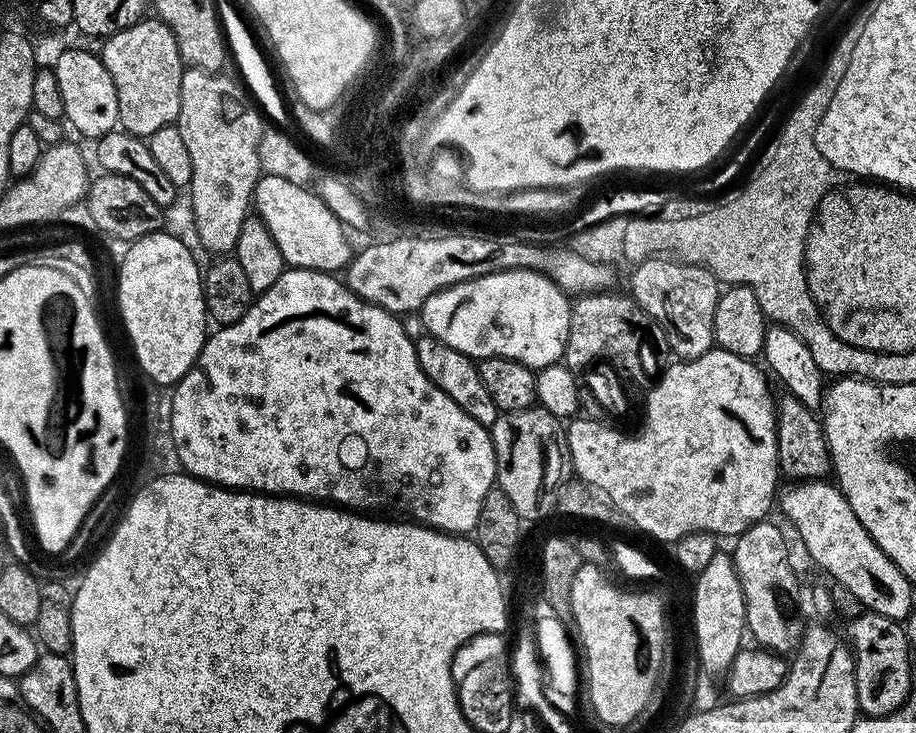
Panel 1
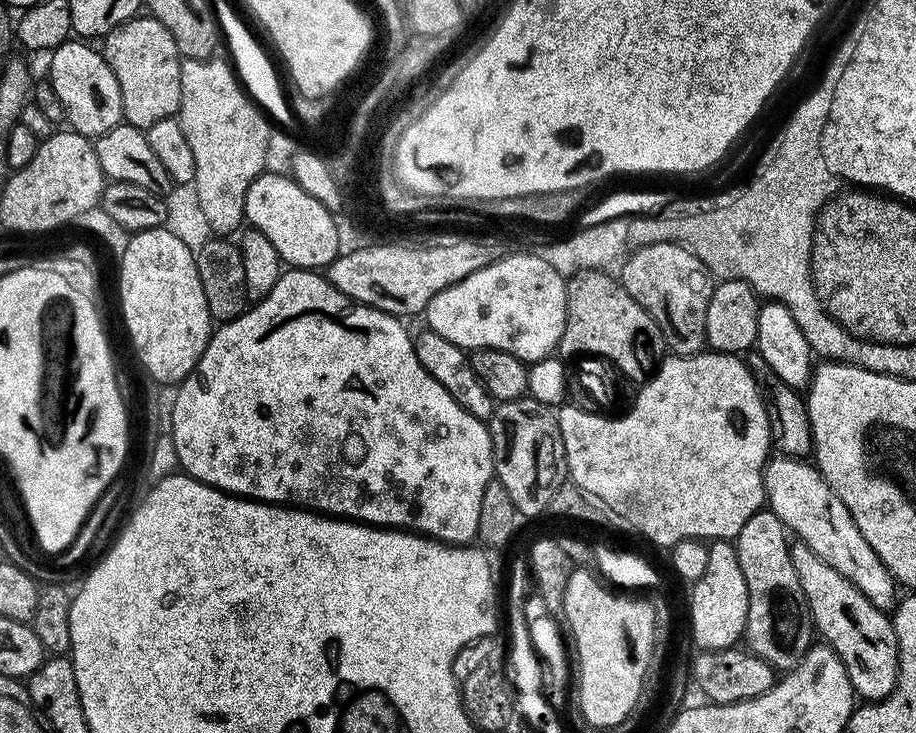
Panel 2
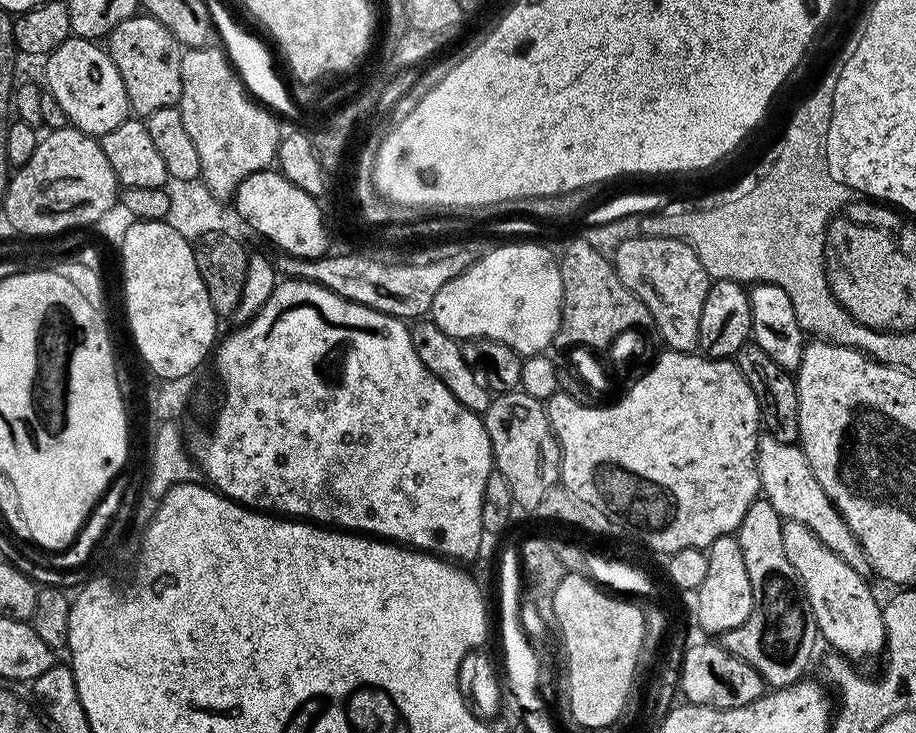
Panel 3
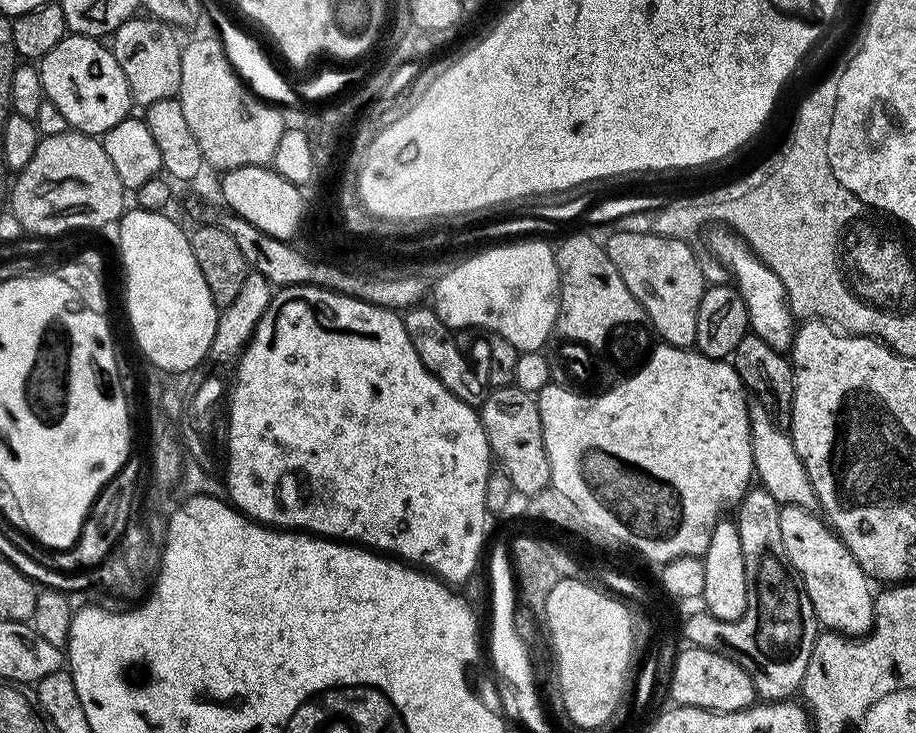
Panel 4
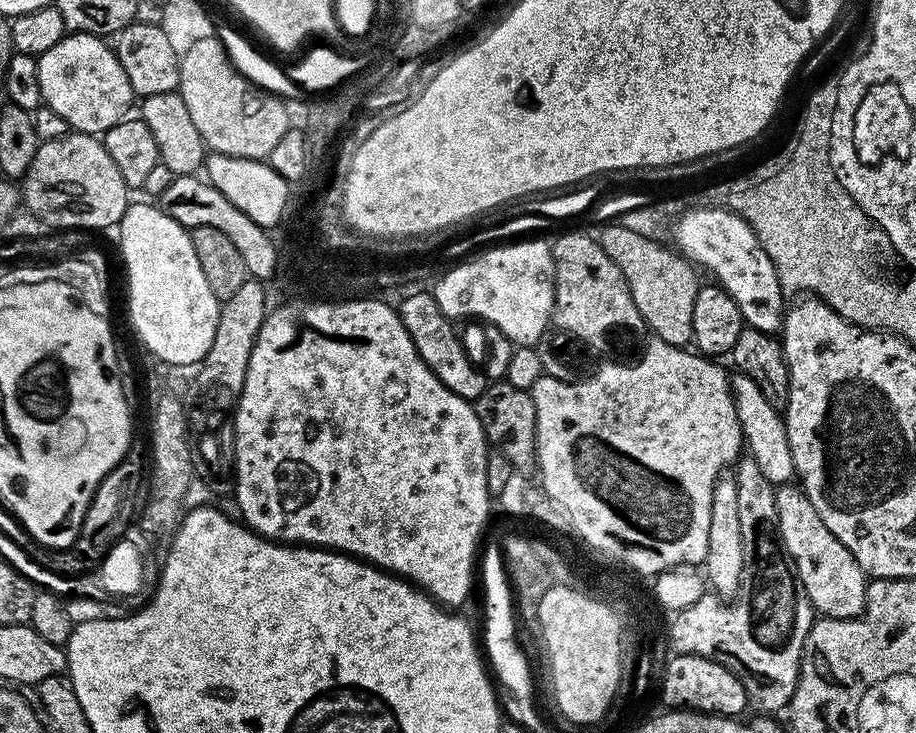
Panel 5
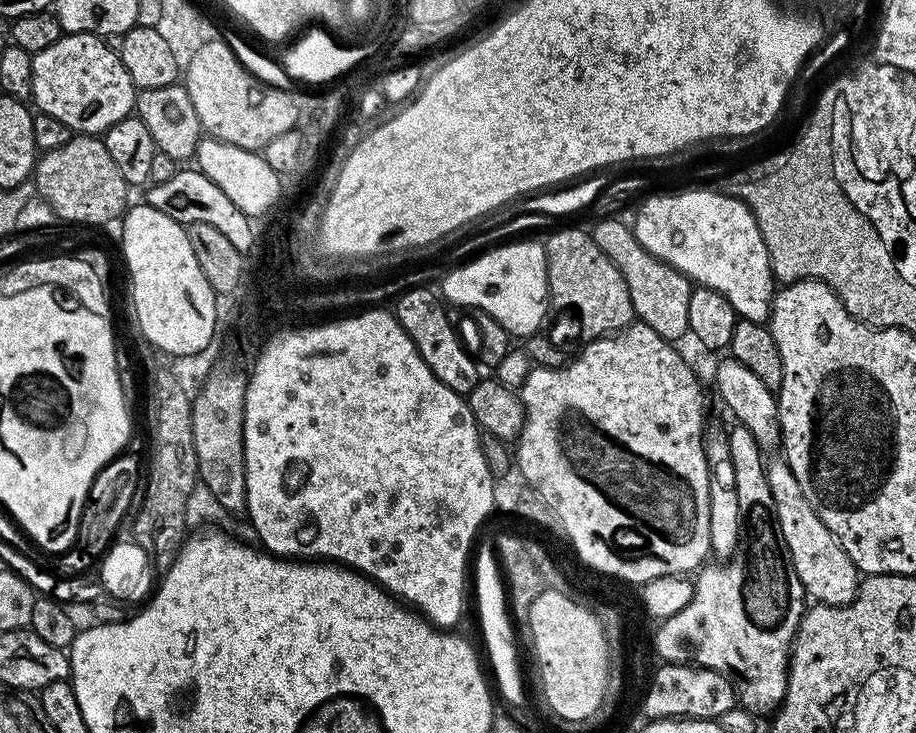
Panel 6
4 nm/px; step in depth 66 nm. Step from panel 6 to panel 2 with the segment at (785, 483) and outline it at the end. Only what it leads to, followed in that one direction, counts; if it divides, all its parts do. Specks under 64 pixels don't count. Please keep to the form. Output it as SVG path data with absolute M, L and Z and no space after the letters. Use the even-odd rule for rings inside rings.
M793 543L790 551L794 570L798 574L798 582L804 591L808 611L812 613L812 622L819 639L823 643L829 644L842 658L852 687L861 701L884 700L894 690L898 674L900 651L898 650L898 638L894 634L892 616L885 609L874 606L874 602L870 602L870 598L866 598L866 594L862 594L862 590L858 590L854 586L854 582L850 582L842 574L838 574L838 570L834 570L834 566L828 566L826 562L822 562L822 558L818 558L818 554L811 552L804 544Z

